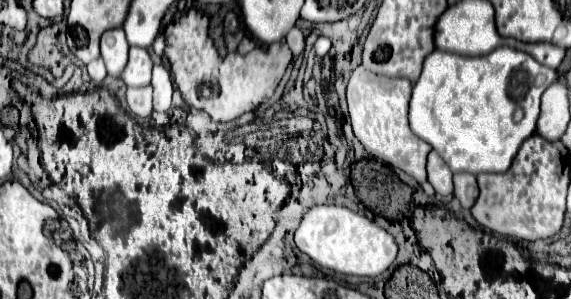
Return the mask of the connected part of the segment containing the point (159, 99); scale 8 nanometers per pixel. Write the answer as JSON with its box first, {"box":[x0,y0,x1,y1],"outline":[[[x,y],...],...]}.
{"box":[152,64,172,112],"outline":[[[156,64],[152,70],[152,88],[154,88],[154,110],[166,112],[172,100],[172,78],[170,70],[164,64]]]}

